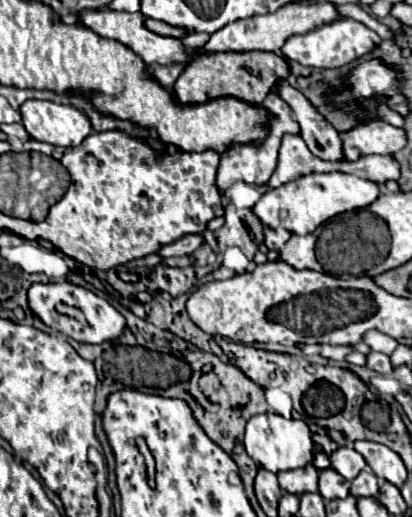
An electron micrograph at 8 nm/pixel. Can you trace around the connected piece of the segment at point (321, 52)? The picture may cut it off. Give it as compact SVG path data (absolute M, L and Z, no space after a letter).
M343 17L343 19L337 19L337 21L331 21L331 23L325 23L321 27L315 27L311 29L309 33L303 33L303 35L291 35L281 53L283 57L287 59L293 59L301 65L311 65L311 67L321 67L321 69L333 69L333 67L343 67L359 57L363 57L365 53L369 53L371 49L375 49L377 45L381 43L381 37L365 27L363 23L355 21L355 19L349 19L349 17Z

